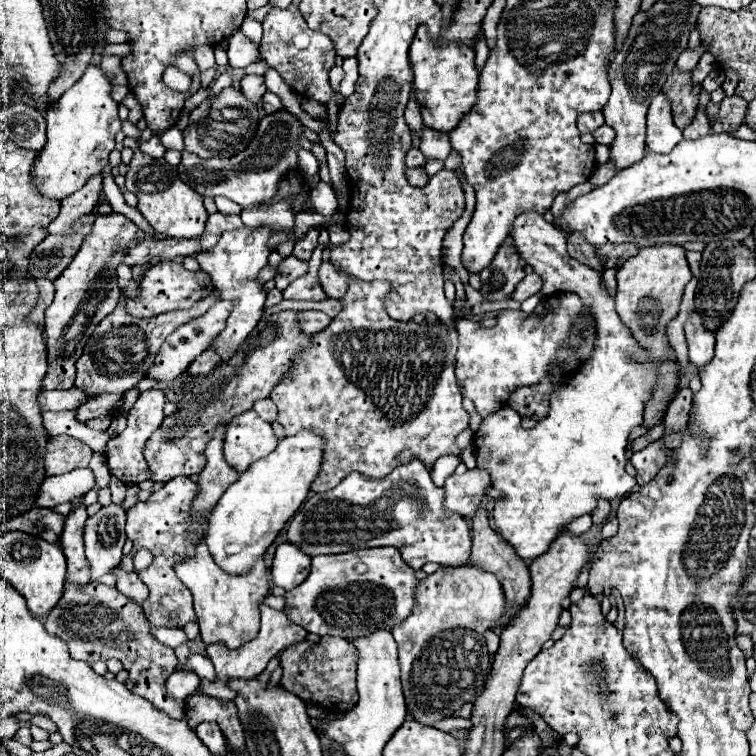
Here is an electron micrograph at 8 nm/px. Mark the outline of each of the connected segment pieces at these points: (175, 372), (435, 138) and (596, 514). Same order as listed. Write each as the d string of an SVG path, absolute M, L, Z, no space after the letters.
M216 302L204 316L196 318L196 322L188 322L188 326L180 326L180 330L172 332L166 338L164 346L160 348L160 358L156 358L156 366L152 366L148 378L154 378L158 382L170 382L176 376L180 376L188 368L188 364L210 346L212 338L216 338L216 334L220 334L220 330L224 330L224 322L226 322L230 310L232 310L230 302Z
M422 126L420 134L420 152L426 160L446 160L450 154L450 138L446 132L432 130L430 126Z
M598 502L596 510L592 510L592 520L594 520L594 524L606 522L608 516L610 516L610 504L608 504L608 502Z

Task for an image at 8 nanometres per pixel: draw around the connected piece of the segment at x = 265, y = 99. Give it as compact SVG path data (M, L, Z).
M266 92L262 97L262 106L267 114L271 114L272 112L276 112L276 110L282 108L282 102L280 102L280 98L278 98L276 94Z

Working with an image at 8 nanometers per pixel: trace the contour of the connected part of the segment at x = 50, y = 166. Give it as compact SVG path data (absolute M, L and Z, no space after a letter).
M90 64L86 68L86 72L80 76L80 80L68 90L62 94L62 98L52 104L48 110L46 110L46 124L48 124L48 140L46 140L46 146L38 152L38 158L34 162L34 168L32 168L32 176L34 176L34 182L38 184L40 192L44 196L50 196L50 198L56 198L56 200L62 200L66 198L68 194L80 190L80 186L84 186L84 182L96 174L96 172L102 172L102 168L108 164L108 154L114 150L114 138L116 134L120 132L120 126L122 126L122 120L118 118L118 102L114 102L114 98L110 96L112 94L112 80L110 76L96 64Z

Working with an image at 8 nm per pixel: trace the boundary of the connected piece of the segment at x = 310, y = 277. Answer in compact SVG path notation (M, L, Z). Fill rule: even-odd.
M318 244L312 258L312 270L308 270L306 276L302 278L296 278L282 294L284 298L292 298L292 300L324 300L326 294L322 292L322 286L316 284L316 274L318 274L318 268L320 268L320 262L322 262L322 246Z

